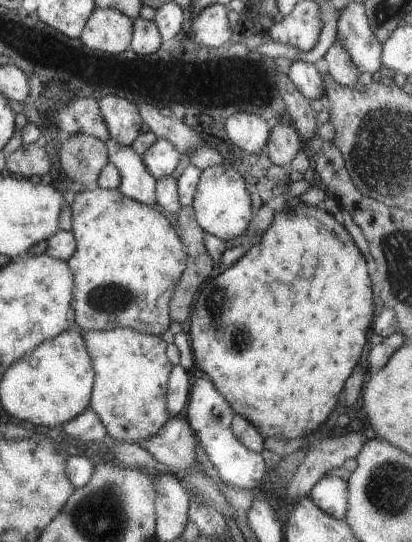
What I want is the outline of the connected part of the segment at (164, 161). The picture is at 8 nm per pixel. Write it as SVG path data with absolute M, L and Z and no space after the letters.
M158 138L156 143L141 155L141 158L157 181L170 176L179 162L183 161L177 147L164 138Z

